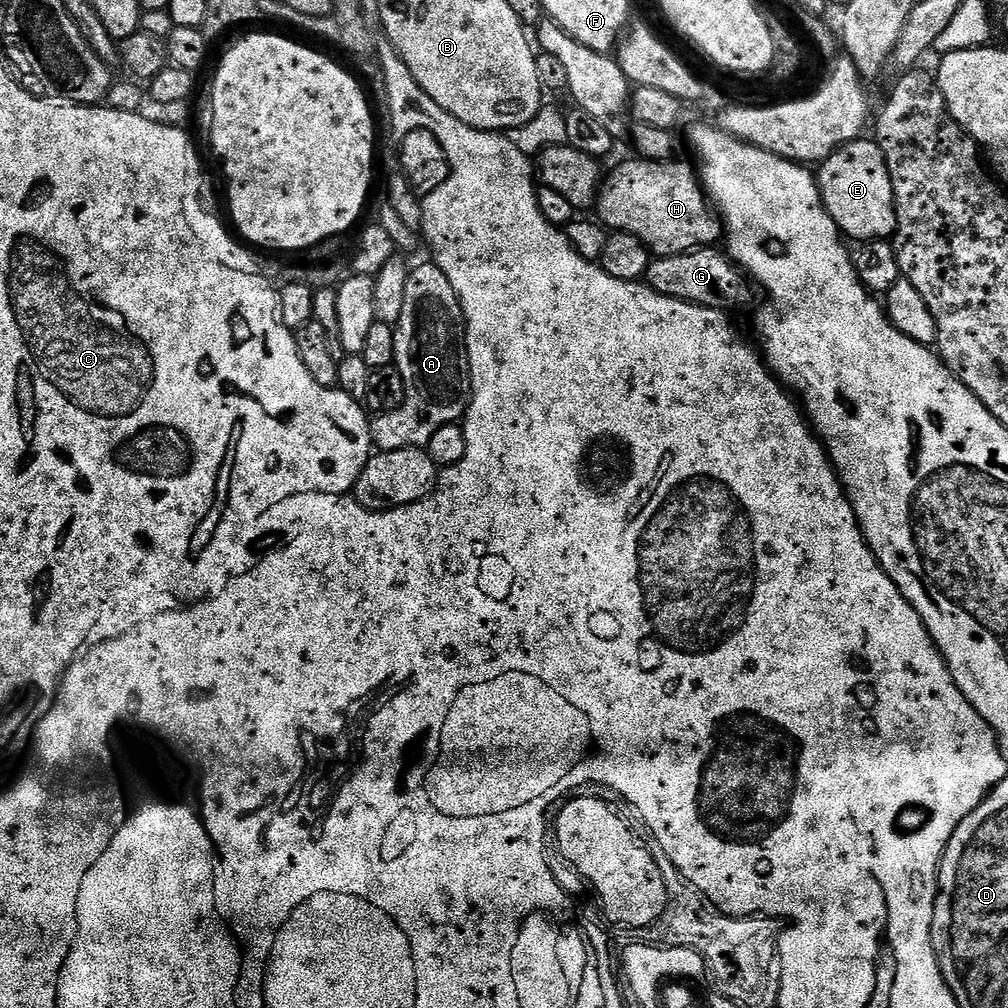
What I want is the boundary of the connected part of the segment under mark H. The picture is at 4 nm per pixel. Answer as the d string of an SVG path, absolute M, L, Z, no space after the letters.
M631 158L625 164L620 164L612 173L603 177L599 193L596 197L594 205L595 211L600 211L598 215L599 223L603 224L605 228L612 232L625 232L626 234L634 234L634 238L638 238L645 244L647 248L652 249L656 256L673 256L674 254L682 254L689 252L695 248L707 248L717 243L716 239L721 239L722 236L722 221L715 211L710 207L709 197L706 195L703 183L698 175L697 169L692 168L688 164L683 164L680 158L673 158L670 160L663 160L662 162L650 162L649 160L642 160L639 158Z

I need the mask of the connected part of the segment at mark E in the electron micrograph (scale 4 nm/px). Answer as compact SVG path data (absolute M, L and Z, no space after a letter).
M875 139L852 140L830 153L819 165L818 179L830 218L834 218L849 241L867 242L895 237L896 195L888 163Z

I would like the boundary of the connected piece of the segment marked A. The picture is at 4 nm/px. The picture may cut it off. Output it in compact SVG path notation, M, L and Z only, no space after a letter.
M434 262L420 264L408 273L405 302L402 316L394 325L396 341L394 350L396 359L394 367L402 374L402 382L406 382L406 398L398 410L379 413L371 421L372 442L381 452L390 450L406 450L407 448L424 448L434 438L442 426L463 421L468 411L468 402L472 398L472 379L470 378L470 362L468 361L468 331L464 325L464 311L460 305L460 296L454 294L454 286L450 286L450 278Z

